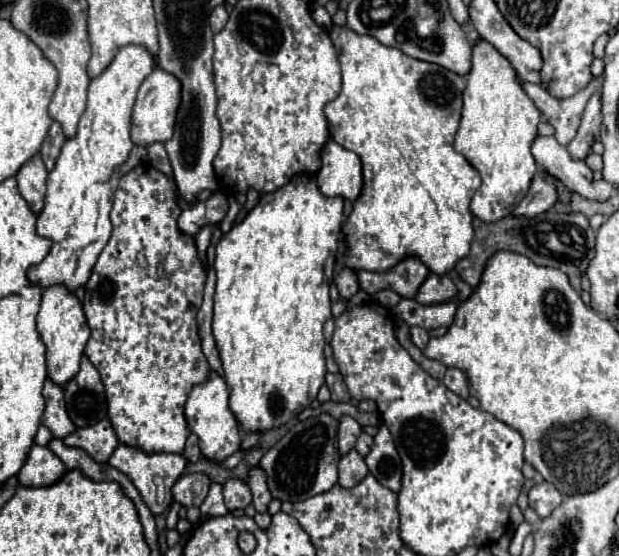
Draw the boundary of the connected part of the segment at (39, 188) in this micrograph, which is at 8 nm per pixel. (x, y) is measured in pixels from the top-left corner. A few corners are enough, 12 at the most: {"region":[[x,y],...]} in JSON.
{"region":[[40,153],[16,173],[18,189],[34,213],[46,195],[48,169]]}

